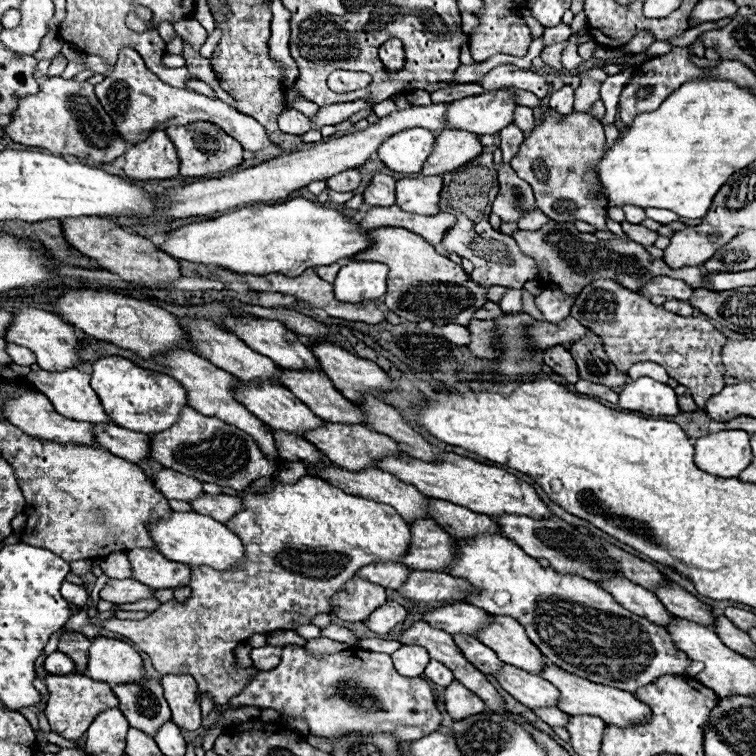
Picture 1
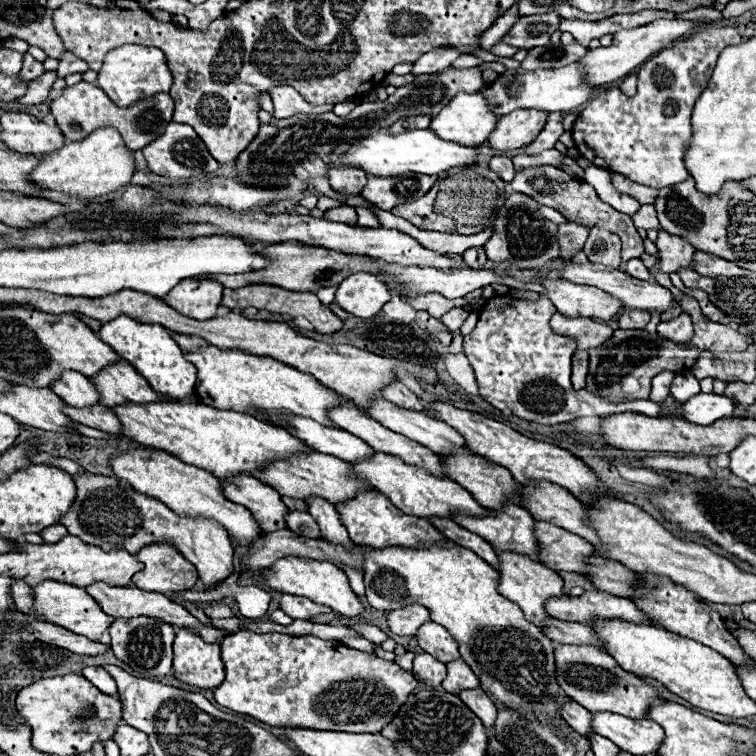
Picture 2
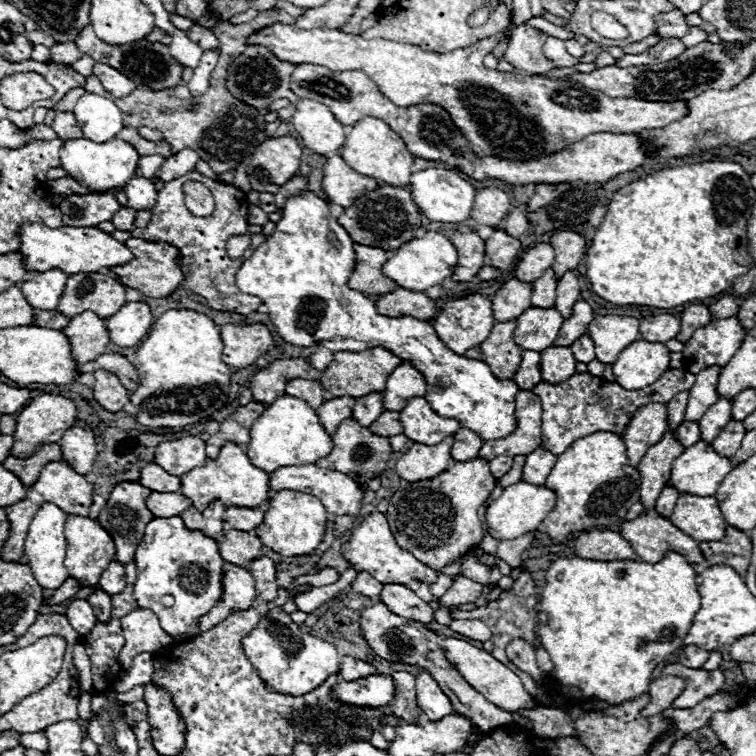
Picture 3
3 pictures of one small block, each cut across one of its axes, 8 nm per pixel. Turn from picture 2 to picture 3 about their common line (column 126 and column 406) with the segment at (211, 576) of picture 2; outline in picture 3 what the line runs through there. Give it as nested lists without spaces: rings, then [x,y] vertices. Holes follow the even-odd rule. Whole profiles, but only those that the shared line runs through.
[[[482,458],[454,462],[452,470],[446,470],[444,474],[438,474],[436,478],[424,482],[404,482],[402,488],[390,498],[386,512],[398,546],[434,570],[442,568],[460,554],[478,548],[484,538],[484,524],[478,516],[478,510],[494,486],[496,478],[490,474],[488,462]]]

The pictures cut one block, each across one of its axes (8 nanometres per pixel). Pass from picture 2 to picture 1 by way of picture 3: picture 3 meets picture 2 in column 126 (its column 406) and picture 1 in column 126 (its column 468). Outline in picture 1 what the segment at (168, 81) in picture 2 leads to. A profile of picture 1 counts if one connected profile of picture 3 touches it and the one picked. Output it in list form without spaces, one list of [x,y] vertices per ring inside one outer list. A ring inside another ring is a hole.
[[[130,46],[120,50],[114,72],[110,72],[110,80],[114,82],[108,82],[106,76],[106,80],[96,84],[94,90],[104,110],[112,118],[118,136],[130,144],[142,142],[154,130],[165,130],[170,126],[186,126],[192,122],[212,122],[218,124],[228,136],[236,138],[246,150],[262,150],[266,146],[272,146],[264,128],[254,118],[240,114],[238,110],[230,108],[226,102],[218,98],[208,98],[188,88],[174,88],[170,84],[164,84],[156,74],[146,68],[140,54]]]

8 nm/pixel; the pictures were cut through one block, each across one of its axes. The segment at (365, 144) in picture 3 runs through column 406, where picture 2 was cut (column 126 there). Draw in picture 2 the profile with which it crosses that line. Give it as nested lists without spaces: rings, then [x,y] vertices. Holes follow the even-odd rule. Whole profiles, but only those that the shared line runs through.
[[[98,128],[88,138],[80,142],[68,142],[60,150],[54,150],[52,154],[42,156],[36,168],[32,170],[32,174],[28,176],[28,180],[36,182],[38,186],[44,186],[44,190],[56,190],[72,198],[96,198],[96,196],[110,194],[120,186],[128,186],[132,174],[134,174],[134,154],[124,148],[120,134],[114,128]]]

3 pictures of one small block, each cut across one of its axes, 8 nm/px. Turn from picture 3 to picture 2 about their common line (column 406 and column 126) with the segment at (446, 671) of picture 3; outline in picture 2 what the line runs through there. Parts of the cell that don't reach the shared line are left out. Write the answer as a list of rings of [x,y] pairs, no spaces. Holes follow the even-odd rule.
[[[118,618],[110,626],[112,636],[112,652],[118,660],[126,662],[134,672],[154,678],[154,676],[166,676],[172,670],[172,640],[174,640],[174,628],[166,622],[160,622],[156,618]]]

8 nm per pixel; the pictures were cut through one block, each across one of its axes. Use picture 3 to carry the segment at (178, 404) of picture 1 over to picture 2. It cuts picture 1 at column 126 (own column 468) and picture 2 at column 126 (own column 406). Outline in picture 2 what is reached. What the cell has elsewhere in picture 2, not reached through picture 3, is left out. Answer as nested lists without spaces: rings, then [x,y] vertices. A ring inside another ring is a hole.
[[[118,316],[106,324],[102,324],[100,328],[100,338],[118,354],[122,356],[124,360],[130,362],[130,366],[134,370],[140,372],[140,376],[144,376],[148,380],[148,384],[152,386],[152,390],[160,392],[166,400],[172,398],[172,402],[180,402],[182,398],[188,398],[188,396],[194,396],[194,384],[196,384],[196,368],[184,360],[184,354],[180,350],[180,346],[170,338],[168,330],[158,326],[158,324],[140,324],[128,316]]]

